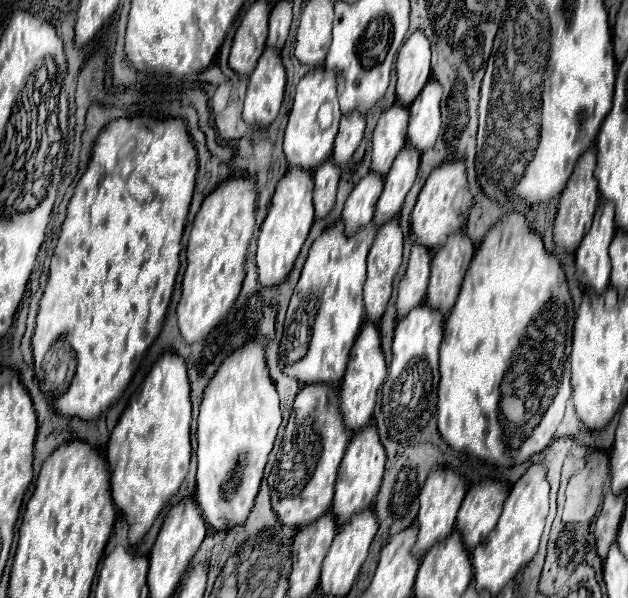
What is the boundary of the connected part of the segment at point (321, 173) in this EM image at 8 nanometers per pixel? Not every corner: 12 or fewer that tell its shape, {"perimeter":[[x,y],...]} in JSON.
{"perimeter":[[326,160],[314,170],[316,218],[336,200],[340,168]]}

